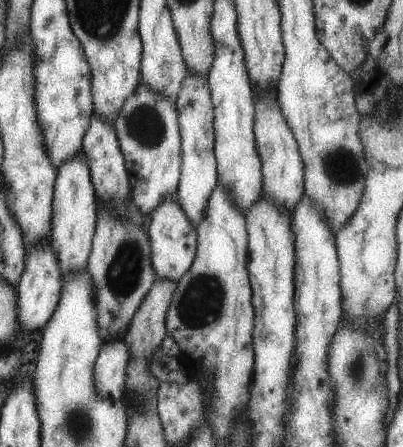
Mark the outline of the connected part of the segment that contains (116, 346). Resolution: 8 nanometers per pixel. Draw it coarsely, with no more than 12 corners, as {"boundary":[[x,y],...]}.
{"boundary":[[122,339],[105,342],[93,364],[99,398],[122,399],[131,354]]}

